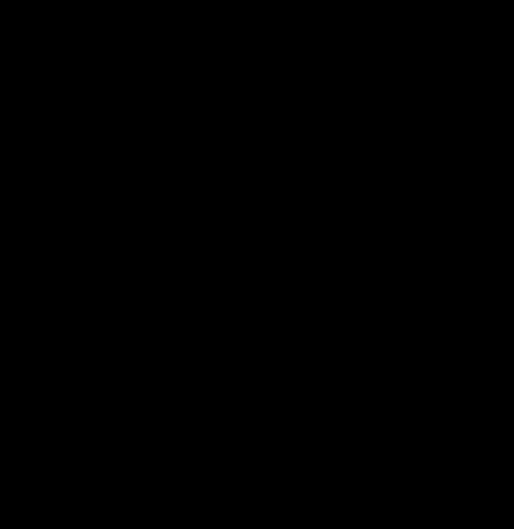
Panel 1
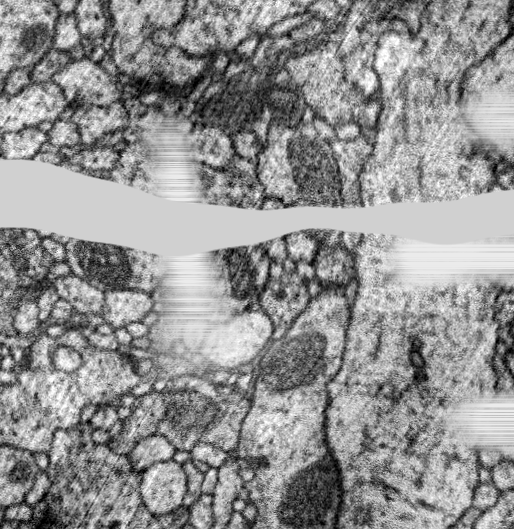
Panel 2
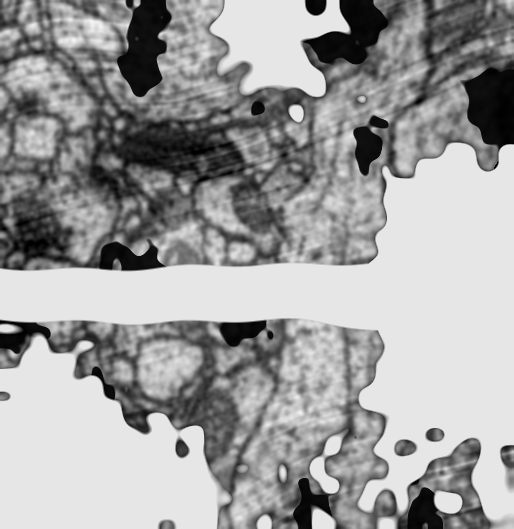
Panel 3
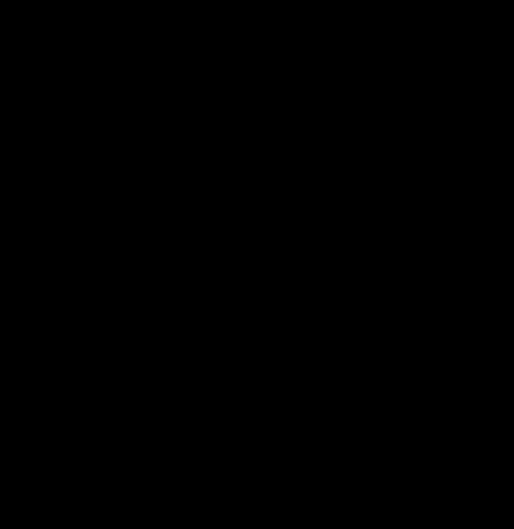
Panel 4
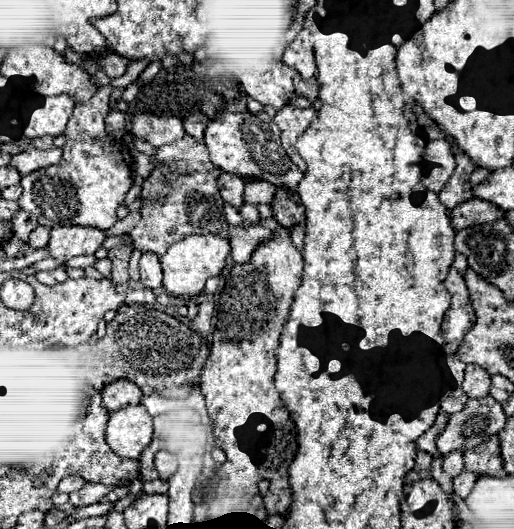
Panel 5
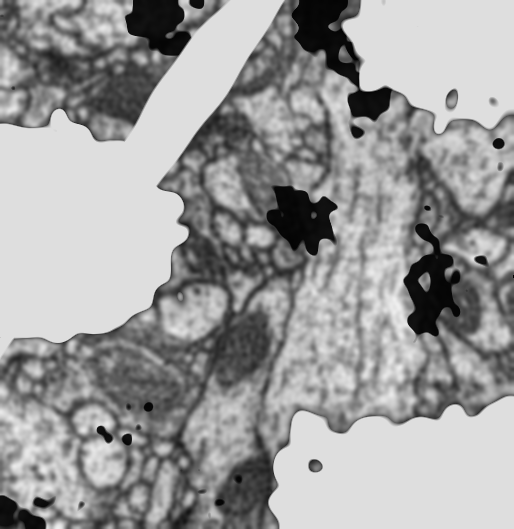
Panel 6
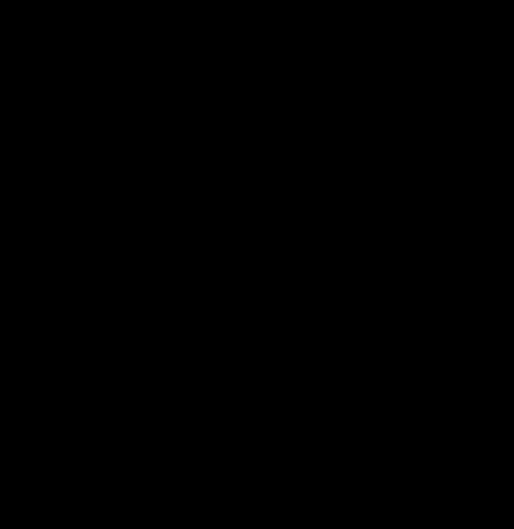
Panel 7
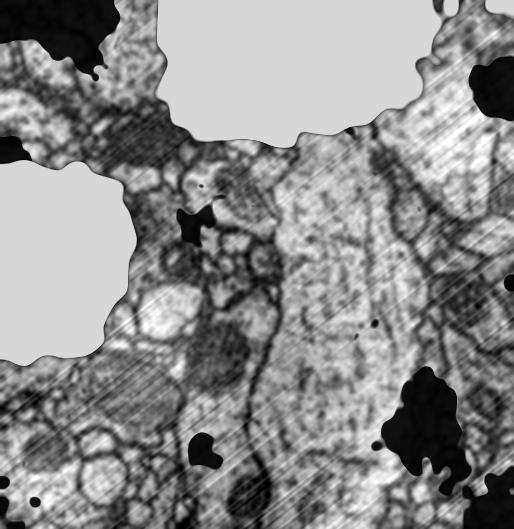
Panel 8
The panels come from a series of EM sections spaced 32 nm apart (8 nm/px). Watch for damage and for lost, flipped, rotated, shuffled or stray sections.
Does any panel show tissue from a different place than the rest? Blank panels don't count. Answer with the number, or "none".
none

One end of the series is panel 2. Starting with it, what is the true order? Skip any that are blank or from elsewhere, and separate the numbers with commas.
2, 6, 5, 8, 3

